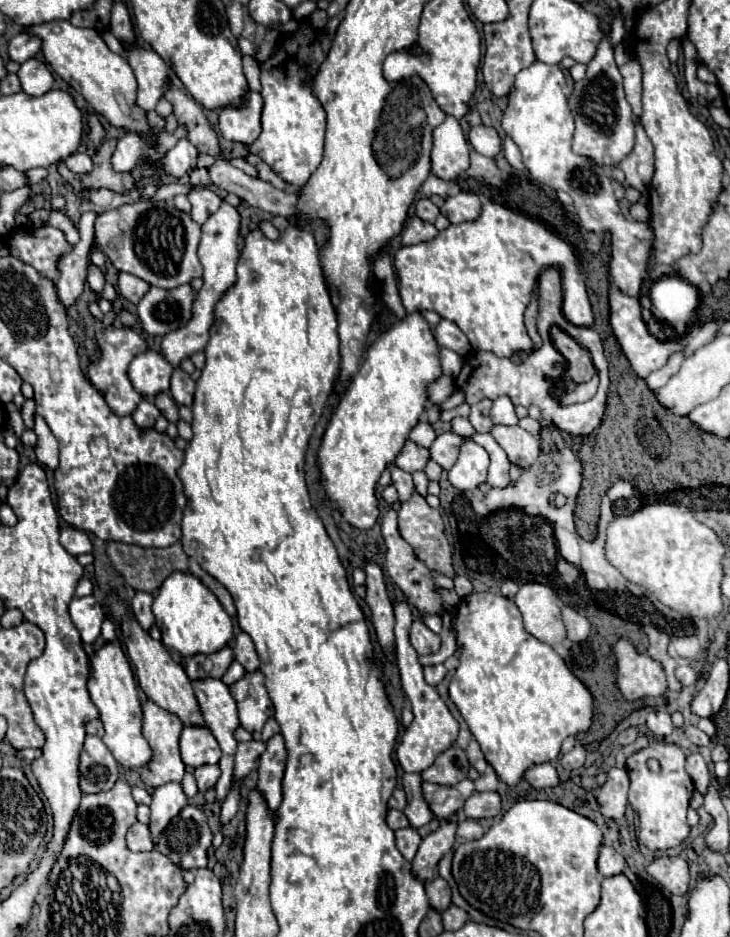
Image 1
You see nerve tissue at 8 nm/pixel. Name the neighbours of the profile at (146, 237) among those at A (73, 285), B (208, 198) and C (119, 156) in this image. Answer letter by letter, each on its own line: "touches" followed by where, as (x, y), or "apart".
A: touches (93, 225)
B: touches (193, 219)
C: apart

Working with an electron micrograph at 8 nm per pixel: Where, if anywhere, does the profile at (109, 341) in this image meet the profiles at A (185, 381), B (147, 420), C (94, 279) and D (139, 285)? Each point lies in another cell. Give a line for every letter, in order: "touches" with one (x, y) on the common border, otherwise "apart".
A: apart
B: touches (136, 406)
C: apart
D: apart

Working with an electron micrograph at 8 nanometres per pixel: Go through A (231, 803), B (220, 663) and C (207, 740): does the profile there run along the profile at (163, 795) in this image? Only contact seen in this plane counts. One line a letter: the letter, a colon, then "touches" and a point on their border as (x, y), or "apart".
A: apart
B: apart
C: apart

